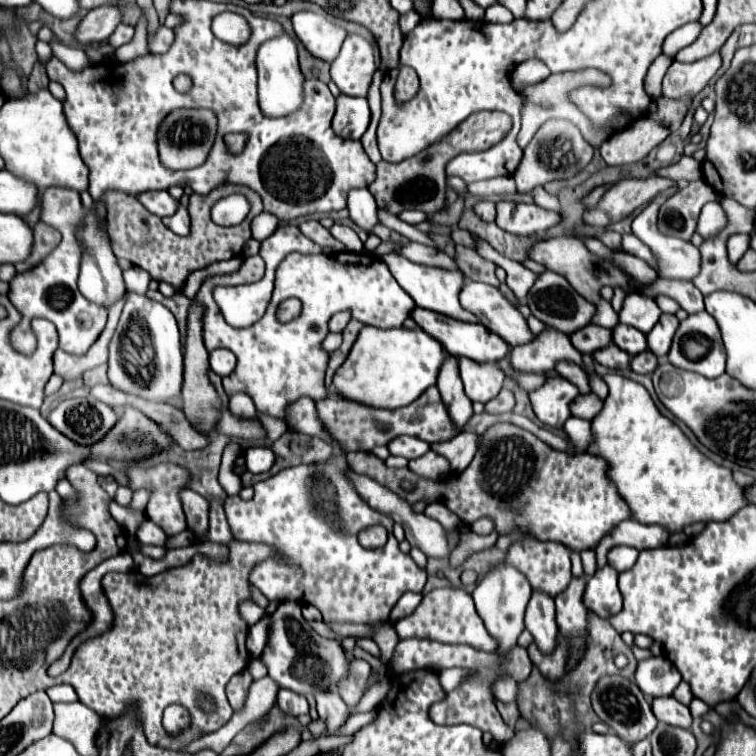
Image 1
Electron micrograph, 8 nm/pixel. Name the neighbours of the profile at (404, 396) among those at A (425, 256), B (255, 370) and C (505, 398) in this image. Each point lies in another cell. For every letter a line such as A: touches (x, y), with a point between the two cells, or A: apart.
A: apart
B: touches (382, 327)
C: apart

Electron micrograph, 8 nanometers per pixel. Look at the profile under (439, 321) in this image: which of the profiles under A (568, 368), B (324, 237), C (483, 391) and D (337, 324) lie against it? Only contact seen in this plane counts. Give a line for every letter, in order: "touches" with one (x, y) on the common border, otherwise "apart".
A: apart
B: apart
C: touches (476, 361)
D: apart

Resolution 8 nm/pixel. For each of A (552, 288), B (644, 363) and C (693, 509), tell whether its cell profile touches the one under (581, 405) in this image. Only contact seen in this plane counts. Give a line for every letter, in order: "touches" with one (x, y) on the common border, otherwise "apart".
A: apart
B: apart
C: touches (599, 412)

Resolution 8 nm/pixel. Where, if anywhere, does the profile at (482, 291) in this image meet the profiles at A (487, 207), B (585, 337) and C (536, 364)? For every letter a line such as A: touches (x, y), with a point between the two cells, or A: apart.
A: apart
B: apart
C: touches (525, 344)

